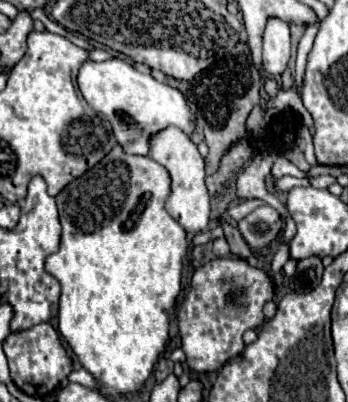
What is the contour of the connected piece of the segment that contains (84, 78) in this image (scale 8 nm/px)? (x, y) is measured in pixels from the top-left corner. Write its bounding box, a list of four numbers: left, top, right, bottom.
[78,56,194,156]

